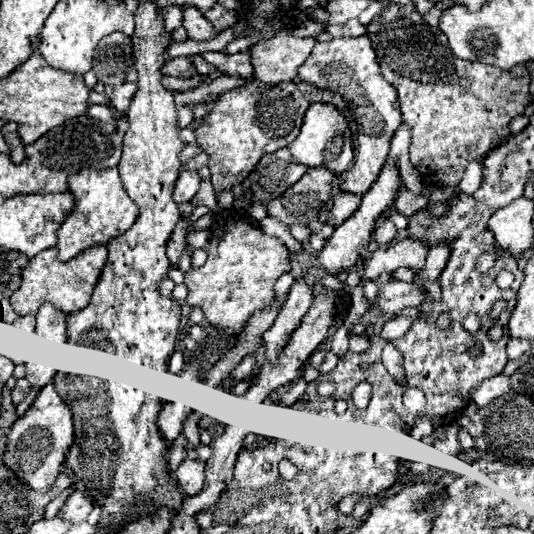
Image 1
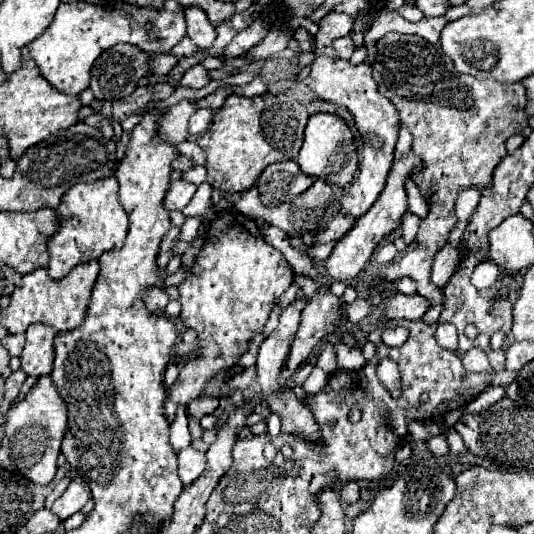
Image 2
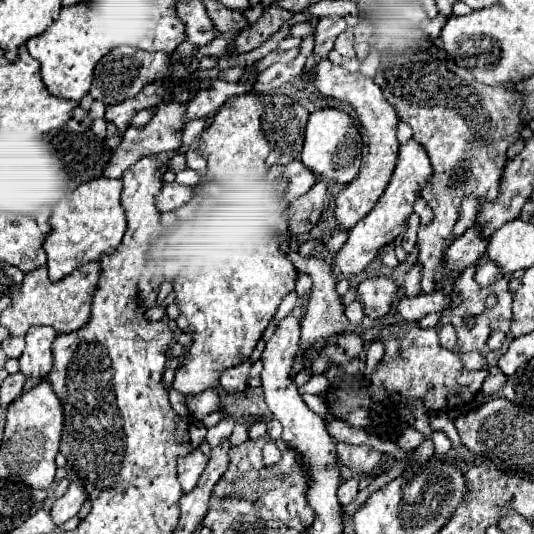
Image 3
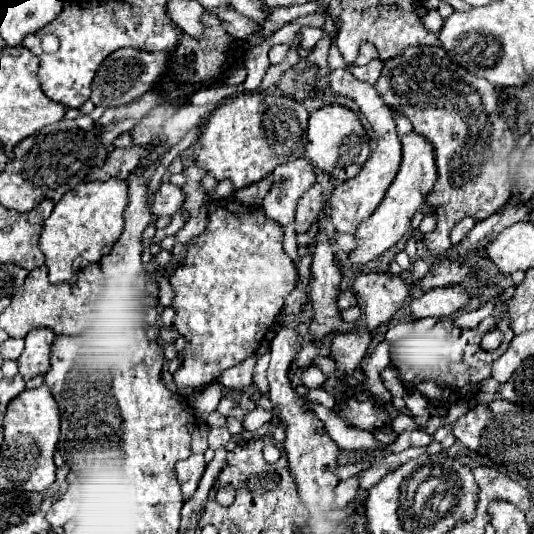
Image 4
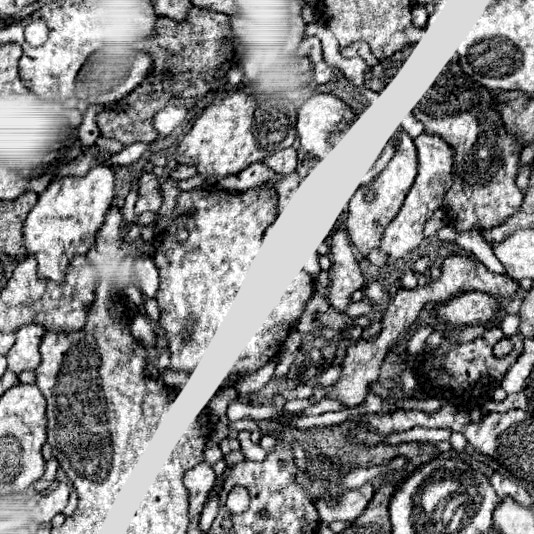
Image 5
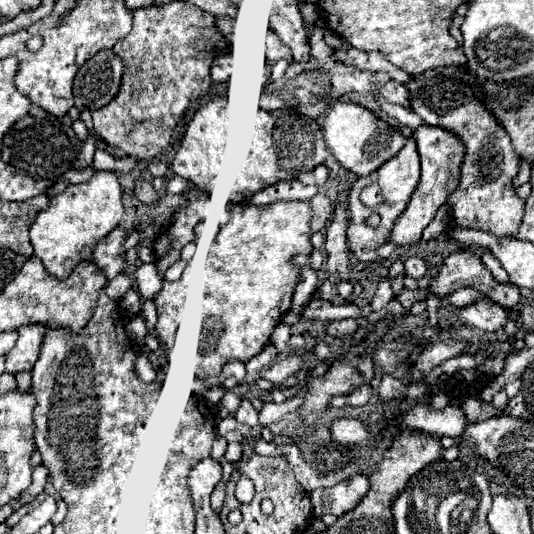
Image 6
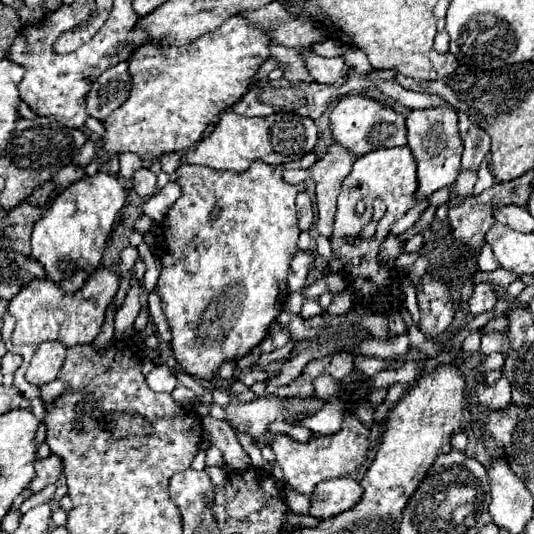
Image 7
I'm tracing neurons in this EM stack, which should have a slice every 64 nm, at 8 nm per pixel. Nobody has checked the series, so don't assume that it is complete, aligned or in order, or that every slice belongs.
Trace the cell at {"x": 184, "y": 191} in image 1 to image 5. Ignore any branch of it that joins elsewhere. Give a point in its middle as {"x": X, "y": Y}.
{"x": 151, "y": 189}

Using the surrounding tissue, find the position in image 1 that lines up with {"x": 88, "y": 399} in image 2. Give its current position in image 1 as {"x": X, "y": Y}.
{"x": 89, "y": 409}

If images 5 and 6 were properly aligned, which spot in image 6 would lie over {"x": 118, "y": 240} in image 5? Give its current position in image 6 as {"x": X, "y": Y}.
{"x": 127, "y": 248}

